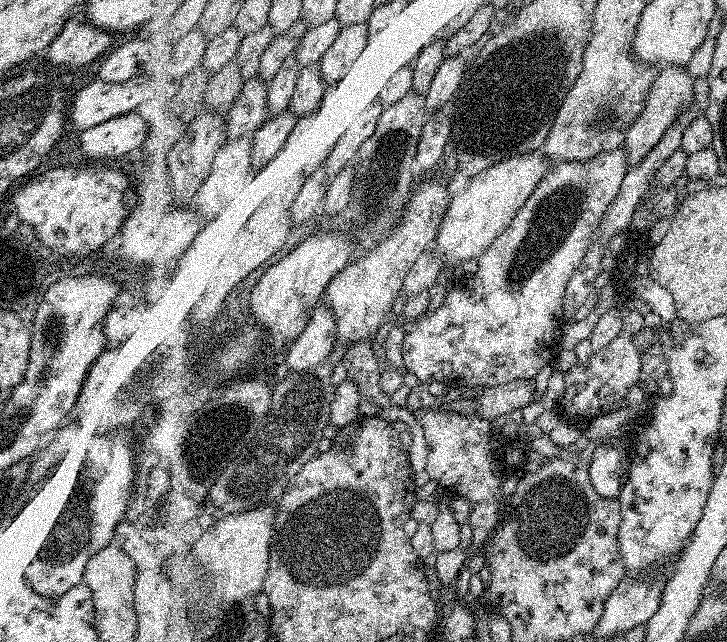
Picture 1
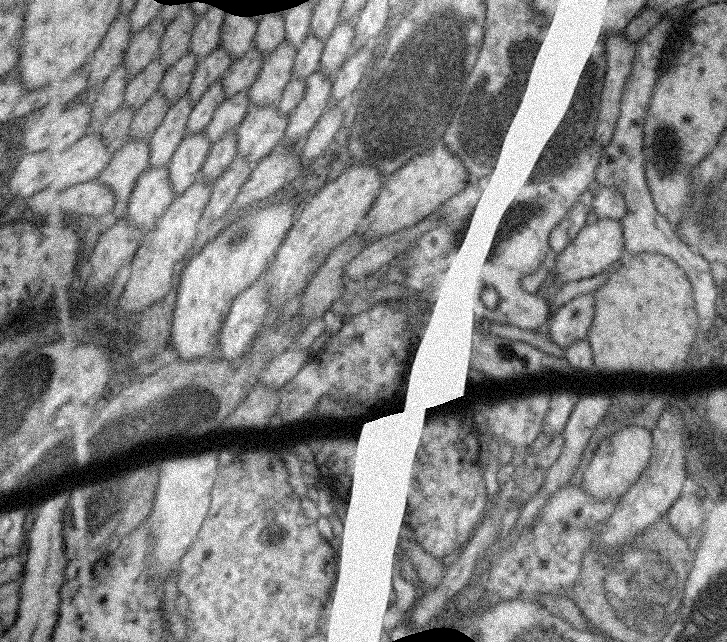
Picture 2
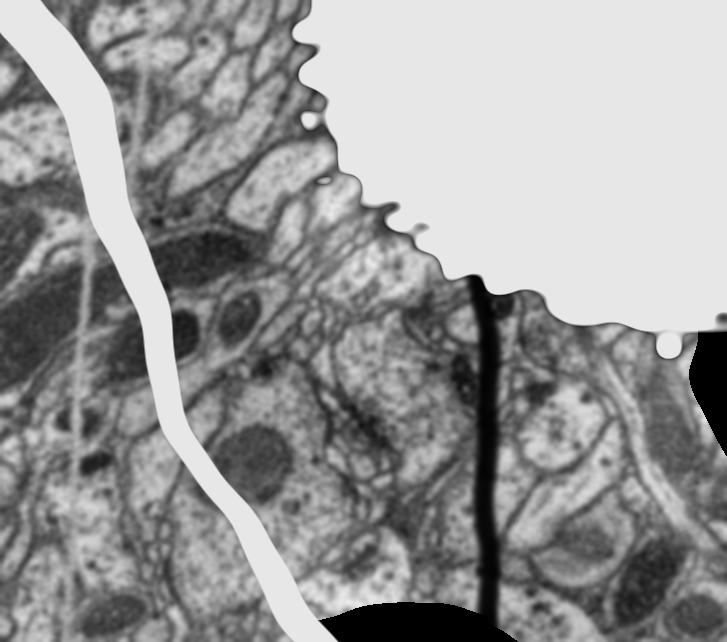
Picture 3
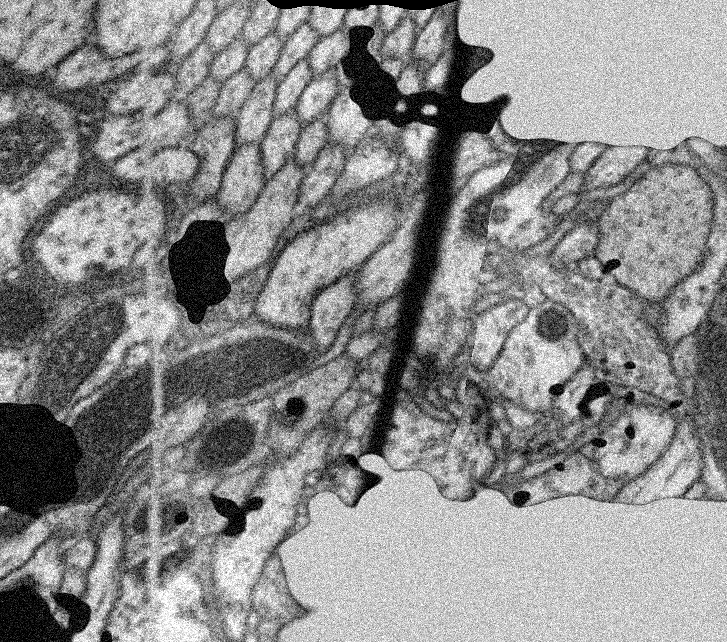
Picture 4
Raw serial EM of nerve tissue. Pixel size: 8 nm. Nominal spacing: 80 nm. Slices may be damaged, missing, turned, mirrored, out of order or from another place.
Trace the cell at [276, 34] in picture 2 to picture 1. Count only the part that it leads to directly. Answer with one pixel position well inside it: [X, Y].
[357, 3]

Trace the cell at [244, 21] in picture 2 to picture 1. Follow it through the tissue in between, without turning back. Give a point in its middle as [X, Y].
[320, 4]

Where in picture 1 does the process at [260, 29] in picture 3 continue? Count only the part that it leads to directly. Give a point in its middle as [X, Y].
[251, 113]

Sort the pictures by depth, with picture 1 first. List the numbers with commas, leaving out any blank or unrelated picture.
1, 3, 4, 2

